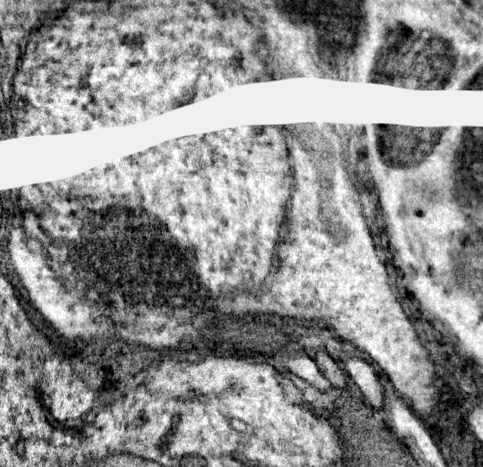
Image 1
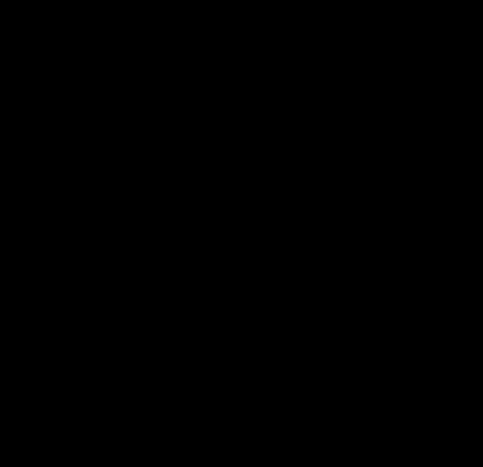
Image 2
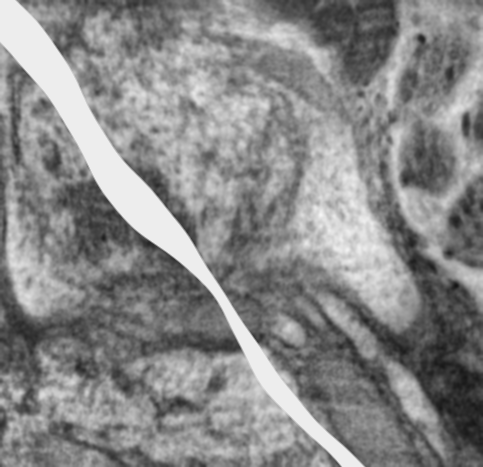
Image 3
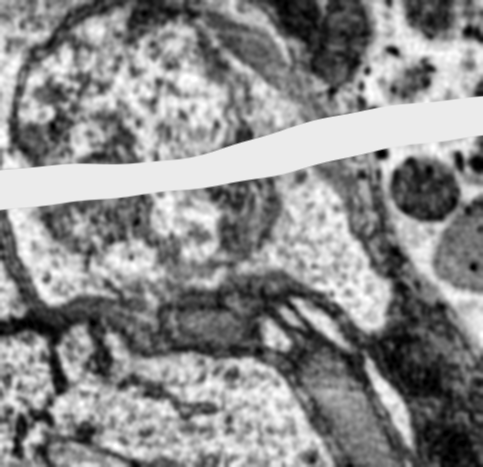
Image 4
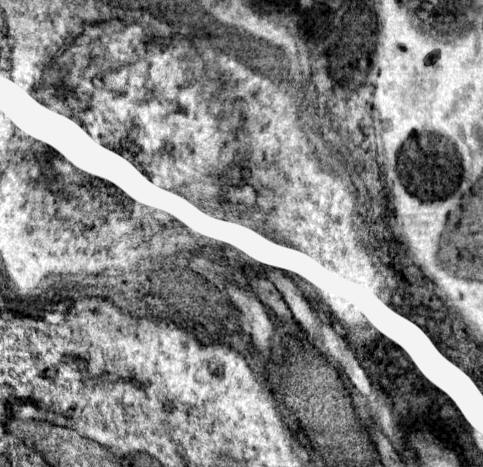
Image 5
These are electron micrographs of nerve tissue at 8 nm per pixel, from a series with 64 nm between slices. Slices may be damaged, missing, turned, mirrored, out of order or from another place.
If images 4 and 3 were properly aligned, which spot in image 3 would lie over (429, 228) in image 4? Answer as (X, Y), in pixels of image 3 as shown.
(433, 205)

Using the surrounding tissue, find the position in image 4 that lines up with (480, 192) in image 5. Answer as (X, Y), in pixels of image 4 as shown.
(476, 213)

